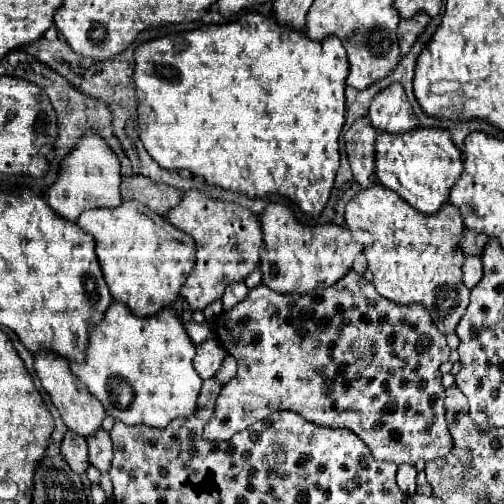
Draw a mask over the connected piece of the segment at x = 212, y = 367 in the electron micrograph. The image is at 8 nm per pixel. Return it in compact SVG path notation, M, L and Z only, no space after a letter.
M207 338L205 342L197 344L195 350L197 350L197 354L195 354L195 358L193 358L193 366L195 366L197 374L199 374L203 380L213 378L213 374L217 372L221 360L225 358L223 346L217 342L217 338Z

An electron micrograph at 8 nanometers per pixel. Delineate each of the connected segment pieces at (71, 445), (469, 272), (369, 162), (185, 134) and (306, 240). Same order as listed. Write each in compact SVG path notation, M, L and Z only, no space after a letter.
M69 430L65 434L63 442L61 442L61 454L77 474L87 470L89 460L87 460L87 442L85 442L85 438L77 438L77 434L73 434Z
M465 254L465 262L463 262L463 282L467 288L473 288L481 276L483 276L483 266L481 266L481 258L473 256L473 254Z
M367 116L357 118L345 134L345 150L347 150L347 158L351 164L353 176L365 188L375 182L375 176L373 176L375 136L377 136L377 130L373 130L373 126L369 126Z
M247 12L235 22L227 24L207 24L197 30L177 32L175 36L163 36L143 42L135 50L135 96L139 114L139 136L153 156L153 160L167 170L189 170L191 174L203 176L209 184L221 186L225 190L243 192L251 198L281 194L291 198L305 214L317 218L329 200L329 192L339 170L339 134L345 122L345 78L347 78L347 54L337 36L327 36L321 42L313 42L305 32L293 30L291 26L279 24L273 16L263 16L259 12Z
M269 202L261 214L265 248L261 252L259 268L263 272L263 284L279 294L287 292L313 292L337 282L355 262L355 256L371 244L371 234L365 230L349 230L337 224L305 226L301 224L289 206Z

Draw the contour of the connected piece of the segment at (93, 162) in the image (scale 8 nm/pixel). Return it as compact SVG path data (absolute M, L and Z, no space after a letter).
M85 134L77 146L65 156L65 162L61 162L57 180L51 184L47 192L49 206L67 220L77 220L77 216L87 208L99 208L99 206L119 206L119 184L121 184L121 164L119 158L105 146L105 140L97 134Z

